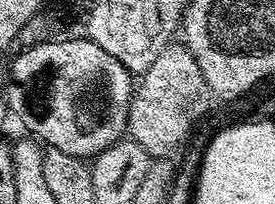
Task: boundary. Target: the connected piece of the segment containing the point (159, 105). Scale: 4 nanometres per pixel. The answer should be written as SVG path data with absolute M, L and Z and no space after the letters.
M170 42L169 46L163 49L163 53L155 57L151 69L147 69L136 84L133 100L129 102L128 134L139 145L143 145L150 157L172 156L172 151L192 133L193 126L208 113L209 99L211 100L211 92L207 85L207 77L203 77L203 69L199 69L199 61L195 61L184 42Z

